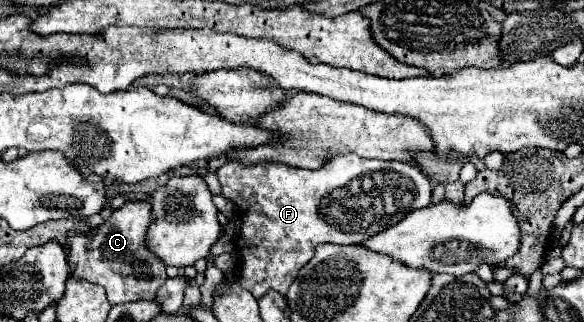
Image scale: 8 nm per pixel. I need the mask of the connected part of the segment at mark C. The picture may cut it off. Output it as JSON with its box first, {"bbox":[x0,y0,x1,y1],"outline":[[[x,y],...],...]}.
{"bbox":[68,202,166,306],"outline":[[[128,202],[114,210],[106,224],[98,226],[92,236],[72,236],[68,262],[72,264],[72,276],[88,280],[106,290],[112,306],[134,300],[154,300],[158,288],[166,282],[166,268],[148,252],[144,236],[150,224],[150,202]]]}

